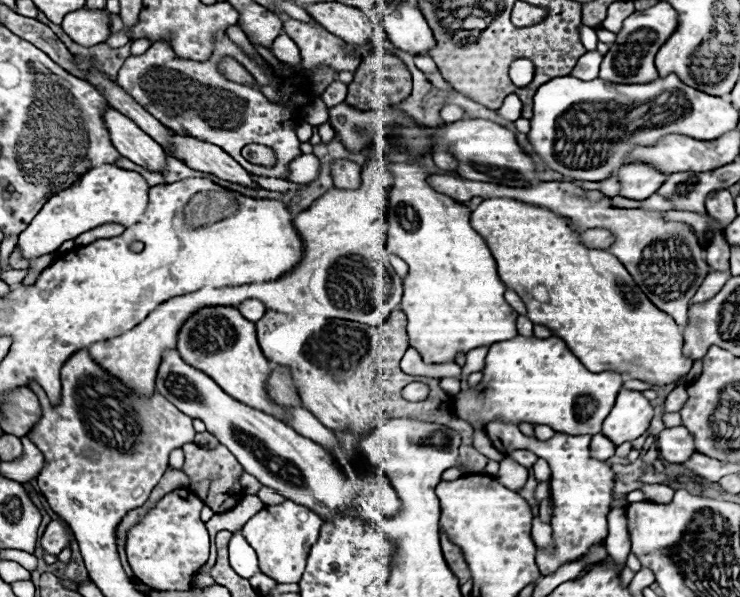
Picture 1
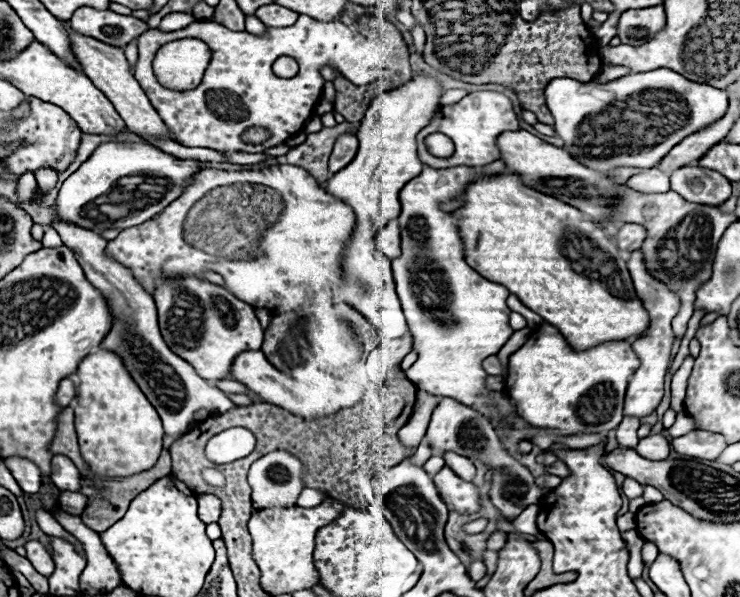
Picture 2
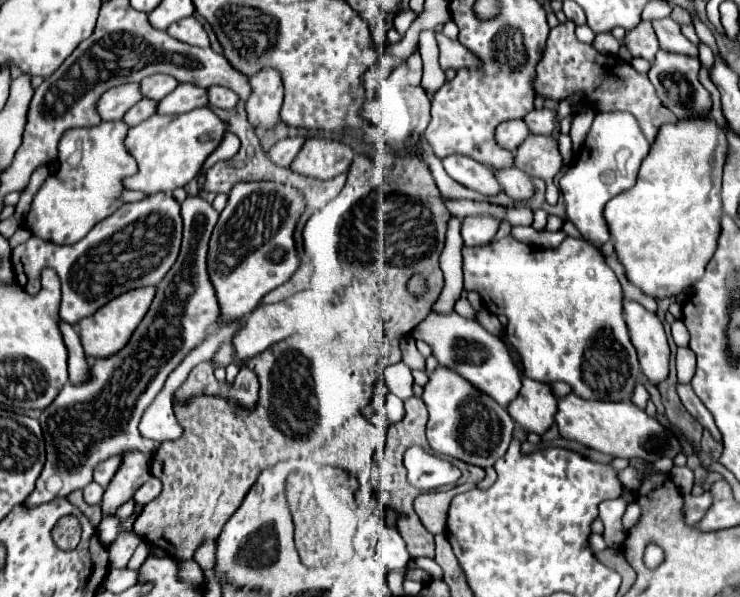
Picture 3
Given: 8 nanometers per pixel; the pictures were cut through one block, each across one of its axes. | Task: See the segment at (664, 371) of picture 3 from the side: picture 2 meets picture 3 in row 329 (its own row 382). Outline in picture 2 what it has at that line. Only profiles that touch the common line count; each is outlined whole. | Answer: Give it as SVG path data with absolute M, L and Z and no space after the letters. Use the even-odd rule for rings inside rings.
M640 252L632 254L632 258L628 260L628 270L630 270L630 276L634 280L636 294L650 314L650 330L644 336L640 336L632 342L632 350L640 358L640 368L632 374L632 378L628 382L626 400L624 400L624 416L644 418L644 416L648 416L650 412L656 410L656 406L660 404L662 394L664 394L662 392L664 376L666 376L666 370L670 366L670 348L672 348L672 342L674 342L674 332L672 332L670 324L672 324L672 318L678 312L678 296L672 294L664 284L660 284L658 280L654 280L646 272L646 266L644 266Z

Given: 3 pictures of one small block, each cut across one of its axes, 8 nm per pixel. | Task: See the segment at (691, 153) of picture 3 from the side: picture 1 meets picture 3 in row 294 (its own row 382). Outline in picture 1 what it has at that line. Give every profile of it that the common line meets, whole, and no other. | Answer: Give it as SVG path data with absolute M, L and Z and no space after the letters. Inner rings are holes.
M488 198L472 212L470 224L486 240L504 286L524 300L530 322L542 324L552 330L554 336L562 338L588 370L602 372L610 368L616 372L632 372L632 378L646 380L654 386L678 382L680 376L688 374L692 364L682 356L684 338L678 324L650 304L630 272L626 272L624 264L612 252L586 248L568 220L554 216L548 208L530 206L514 198Z

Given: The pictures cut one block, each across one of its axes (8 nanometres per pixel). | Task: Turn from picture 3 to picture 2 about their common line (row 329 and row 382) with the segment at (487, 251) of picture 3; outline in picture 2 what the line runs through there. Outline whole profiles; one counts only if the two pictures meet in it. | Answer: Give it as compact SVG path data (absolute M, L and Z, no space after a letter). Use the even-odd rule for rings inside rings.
M546 322L538 326L538 330L530 339L510 356L510 364L508 364L506 388L508 388L508 396L516 404L516 412L532 426L550 428L566 436L614 430L622 420L628 378L634 374L634 370L640 364L636 354L630 348L630 342L604 342L598 344L596 348L574 352L564 340L564 336Z

